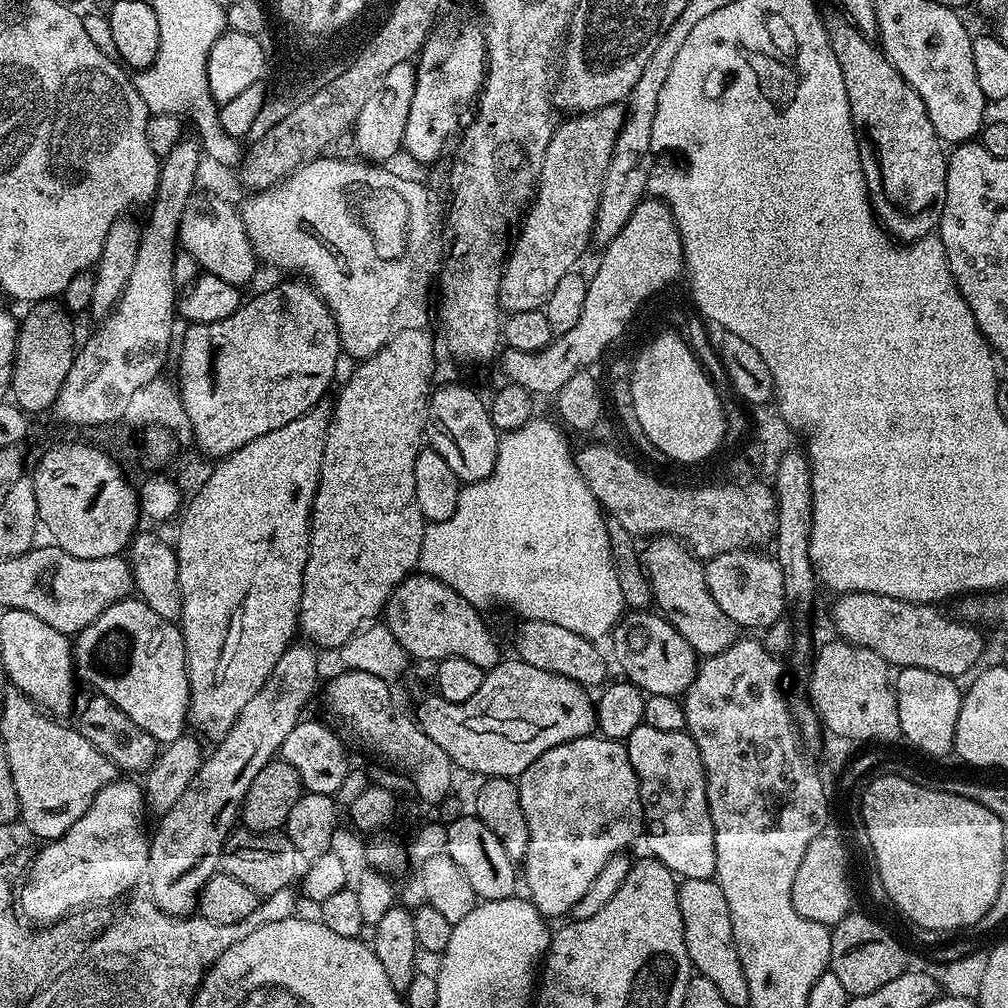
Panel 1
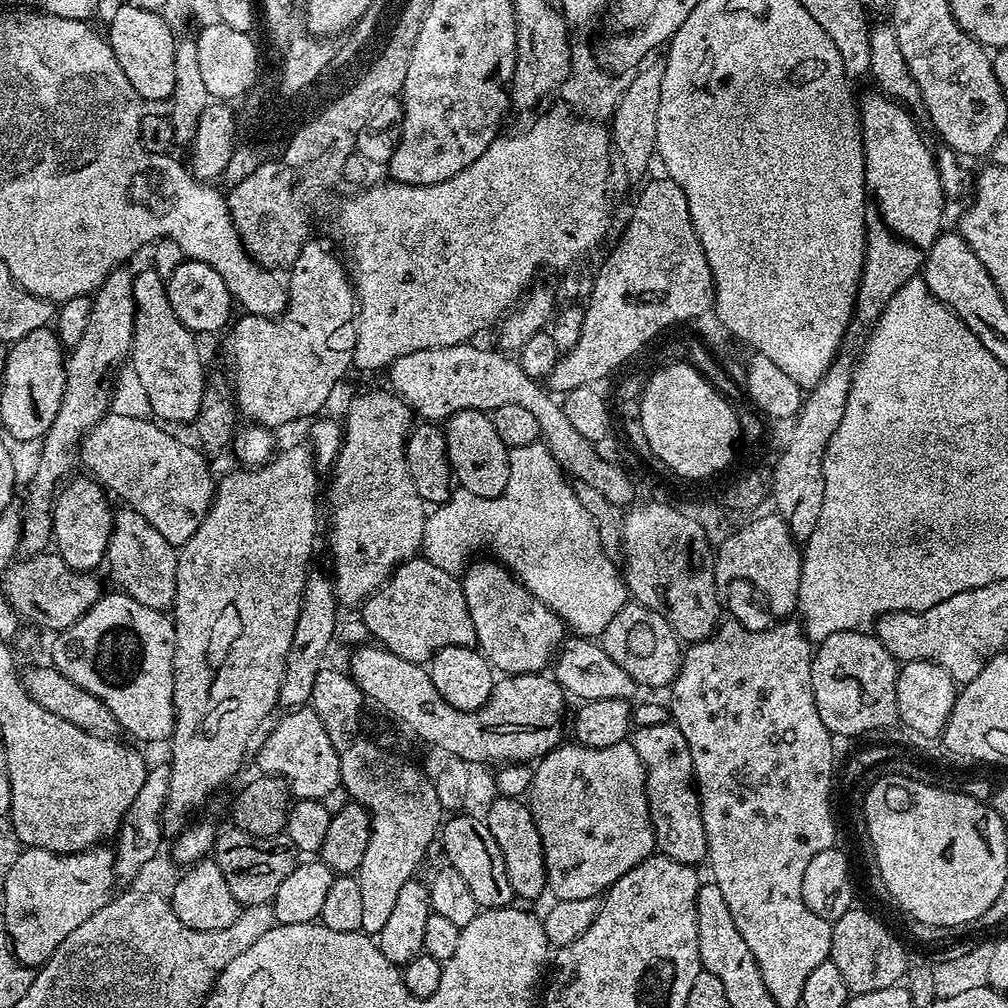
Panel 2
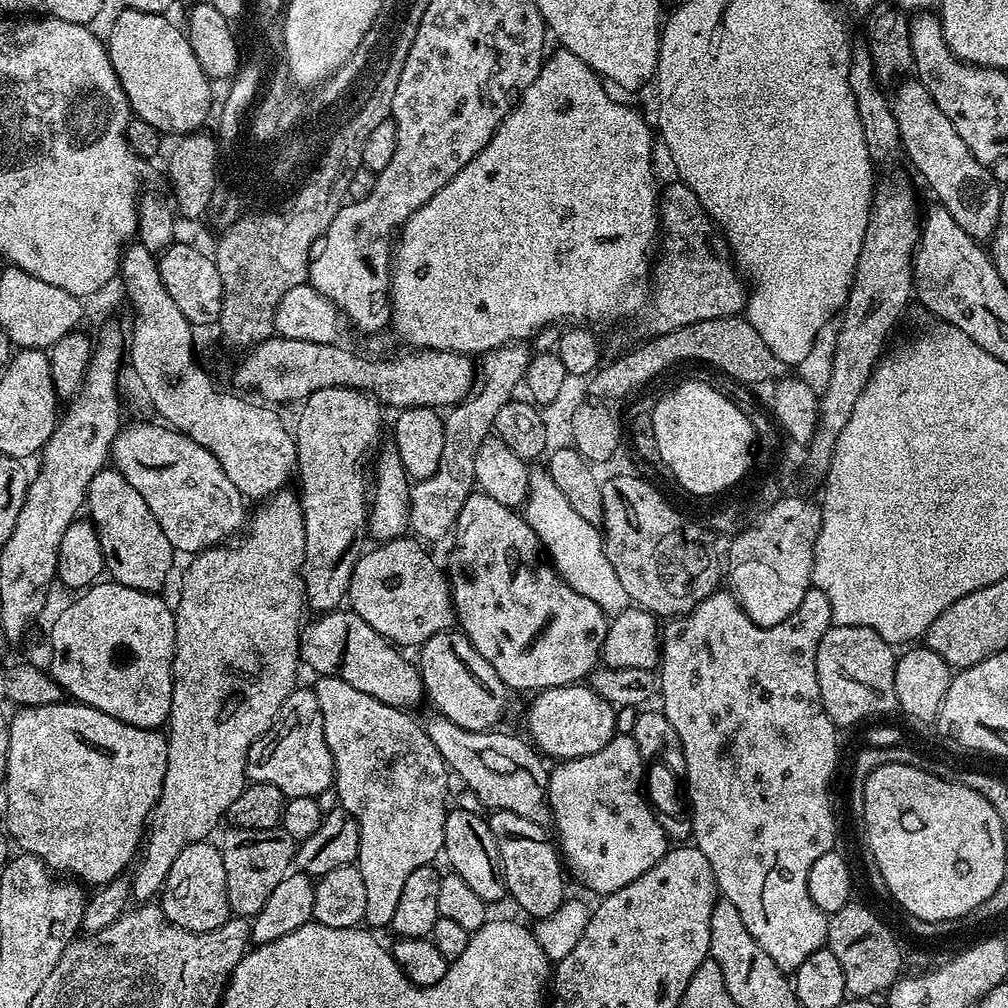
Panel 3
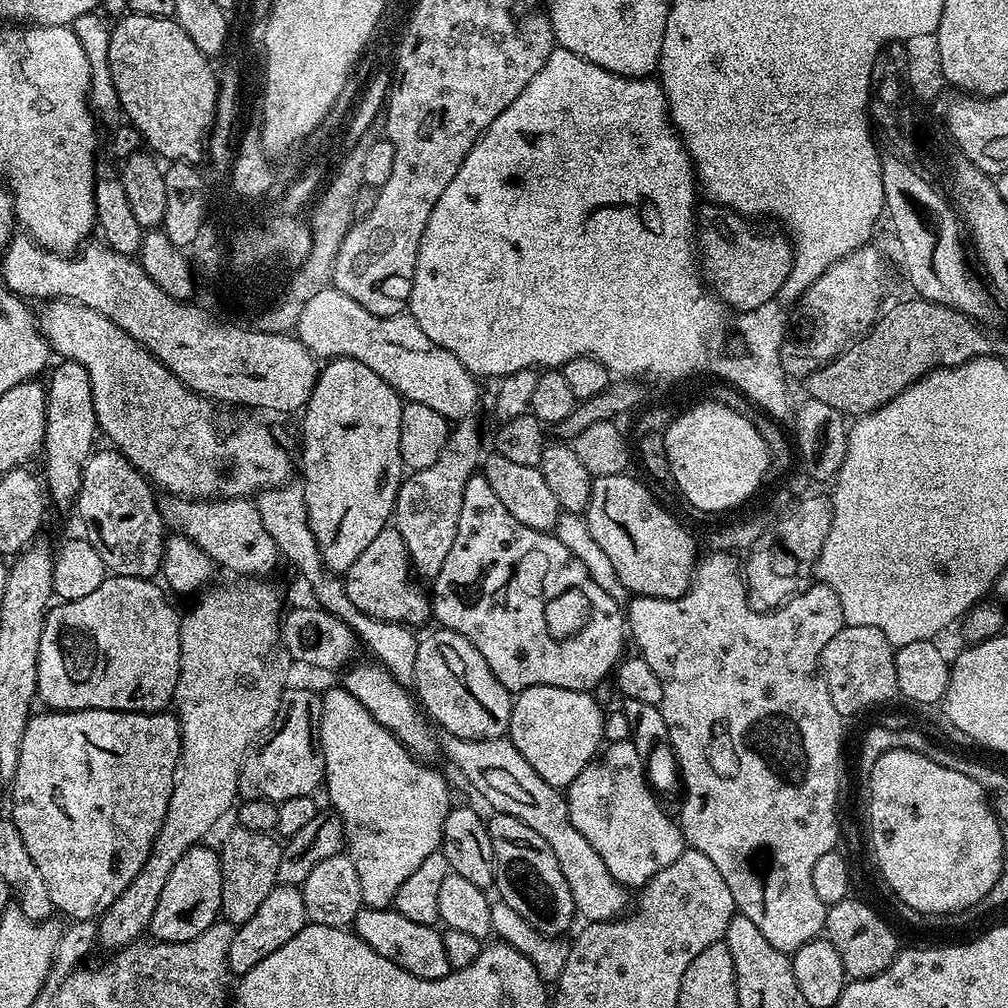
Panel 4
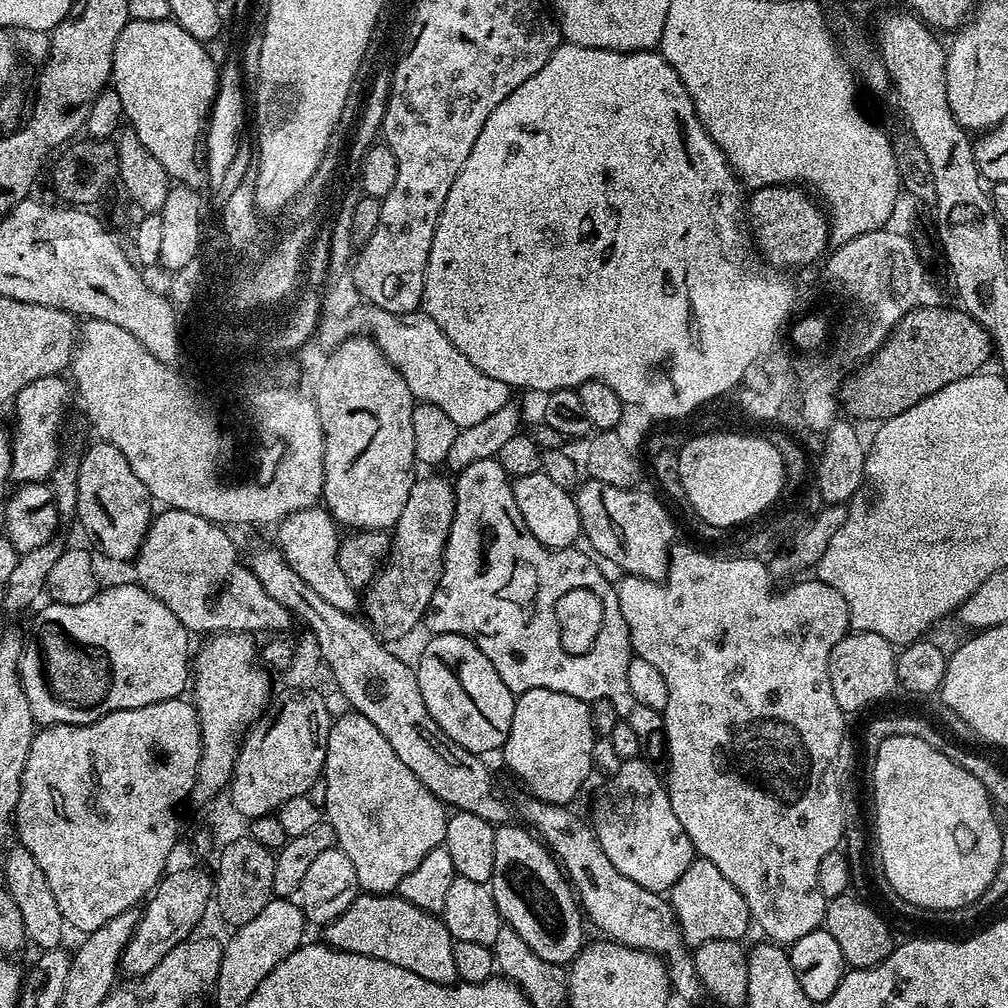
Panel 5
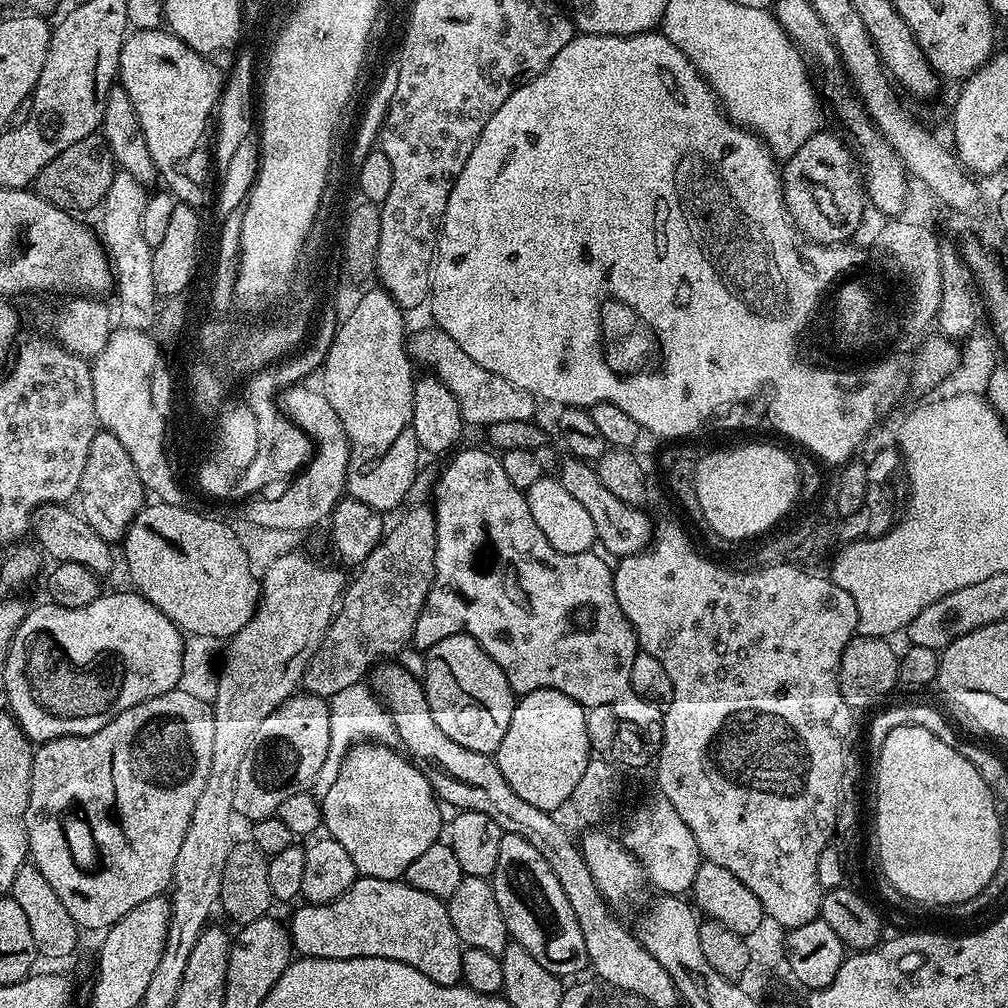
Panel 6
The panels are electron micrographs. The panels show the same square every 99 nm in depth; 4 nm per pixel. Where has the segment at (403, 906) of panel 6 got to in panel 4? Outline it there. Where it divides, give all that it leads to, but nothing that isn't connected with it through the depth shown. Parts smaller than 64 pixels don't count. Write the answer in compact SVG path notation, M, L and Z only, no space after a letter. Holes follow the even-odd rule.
M361 907L354 921L357 936L370 945L382 958L390 958L394 966L402 966L410 974L423 980L437 980L453 971L450 962L446 962L446 949L442 947L440 932L431 924L410 922L410 918L402 918L395 908Z

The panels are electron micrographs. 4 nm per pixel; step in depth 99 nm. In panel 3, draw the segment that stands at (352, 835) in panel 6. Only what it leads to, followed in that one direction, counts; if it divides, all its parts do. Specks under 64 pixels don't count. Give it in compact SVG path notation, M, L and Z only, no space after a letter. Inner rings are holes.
M321 676L315 682L317 684L314 684L314 691L318 698L318 706L322 709L322 726L326 734L326 746L330 746L330 754L332 755L334 789L340 799L339 807L349 812L356 819L356 825L360 828L360 841L358 842L358 854L354 867L362 874L362 883L366 885L364 924L372 930L377 930L376 928L387 929L394 918L394 910L398 906L406 878L410 878L410 874L414 874L414 870L418 870L418 866L432 864L435 861L435 856L439 857L443 853L446 818L450 811L450 803L448 804L450 769L448 763L442 758L442 754L438 754L438 746L434 746L434 742L430 742L430 734L426 734L423 723L419 719L415 720L411 711L386 706L386 702L378 702L378 698L370 698L370 694L362 694L362 690L354 690L354 686L342 682L342 678Z

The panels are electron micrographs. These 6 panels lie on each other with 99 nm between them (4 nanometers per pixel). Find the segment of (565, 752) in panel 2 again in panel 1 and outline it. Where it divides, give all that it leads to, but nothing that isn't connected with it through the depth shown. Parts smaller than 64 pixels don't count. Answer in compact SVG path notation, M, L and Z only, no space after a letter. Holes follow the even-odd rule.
M599 734L574 738L543 752L518 778L518 794L528 831L528 845L522 861L522 884L528 887L527 899L546 918L567 917L578 898L590 890L602 866L606 866L612 856L628 850L639 836L641 839L646 828L644 804L640 800L634 766L630 766L628 745L607 740Z

